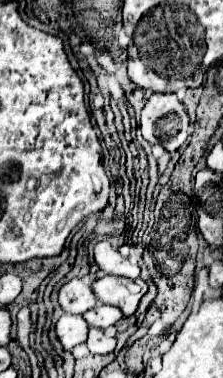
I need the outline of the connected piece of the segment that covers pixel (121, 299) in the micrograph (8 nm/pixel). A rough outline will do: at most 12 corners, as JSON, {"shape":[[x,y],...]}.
{"shape":[[104,275],[92,283],[100,303],[134,315],[148,285]]}

